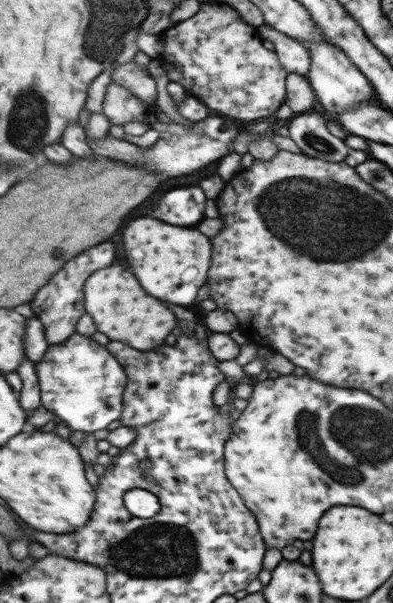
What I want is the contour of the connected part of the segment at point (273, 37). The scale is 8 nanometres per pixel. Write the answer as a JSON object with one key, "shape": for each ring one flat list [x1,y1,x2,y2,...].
{"shape":[[265,23,259,26,259,32,263,40,273,44,275,55,278,56,287,73,307,74,311,58,309,58,309,50,303,46,303,43,286,37]]}

